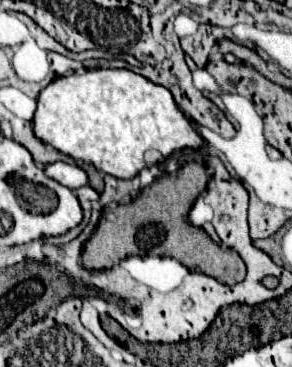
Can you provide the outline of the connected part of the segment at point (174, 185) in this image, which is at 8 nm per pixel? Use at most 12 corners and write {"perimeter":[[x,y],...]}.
{"perimeter":[[204,164],[110,204],[94,240],[108,256],[170,256],[222,284],[246,266],[188,220]]}

